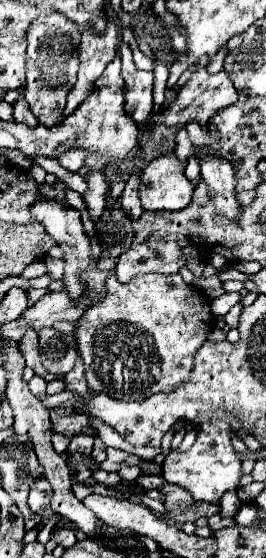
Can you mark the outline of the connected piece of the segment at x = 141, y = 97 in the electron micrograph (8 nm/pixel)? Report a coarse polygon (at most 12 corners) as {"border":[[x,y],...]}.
{"border":[[120,42],[126,112],[136,124],[152,114],[154,72],[136,70]]}

